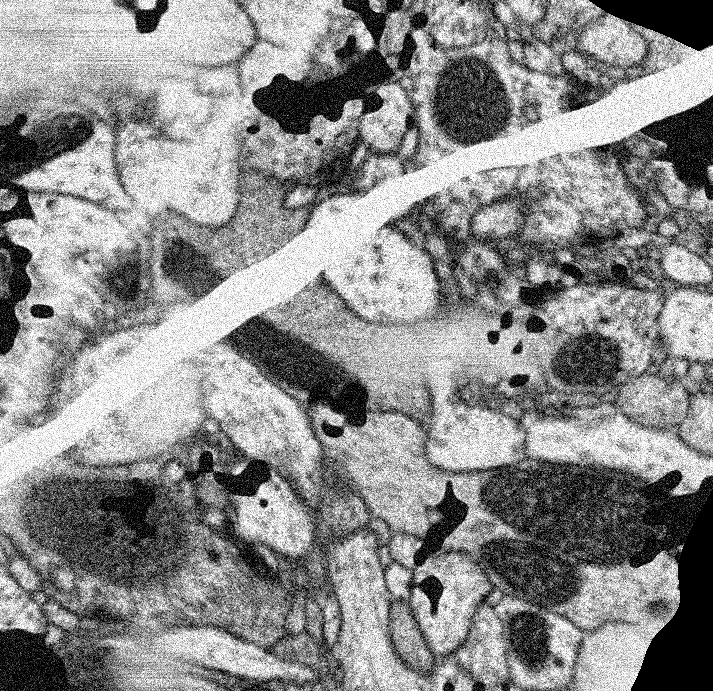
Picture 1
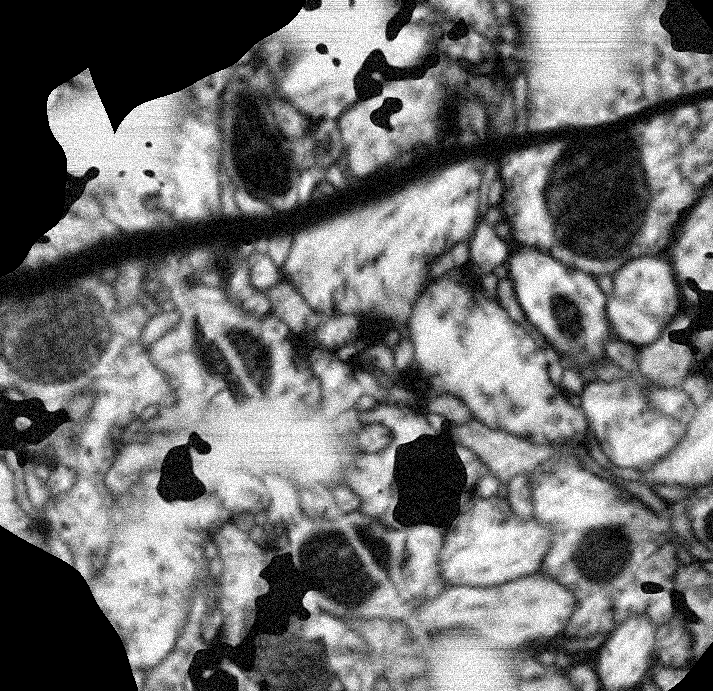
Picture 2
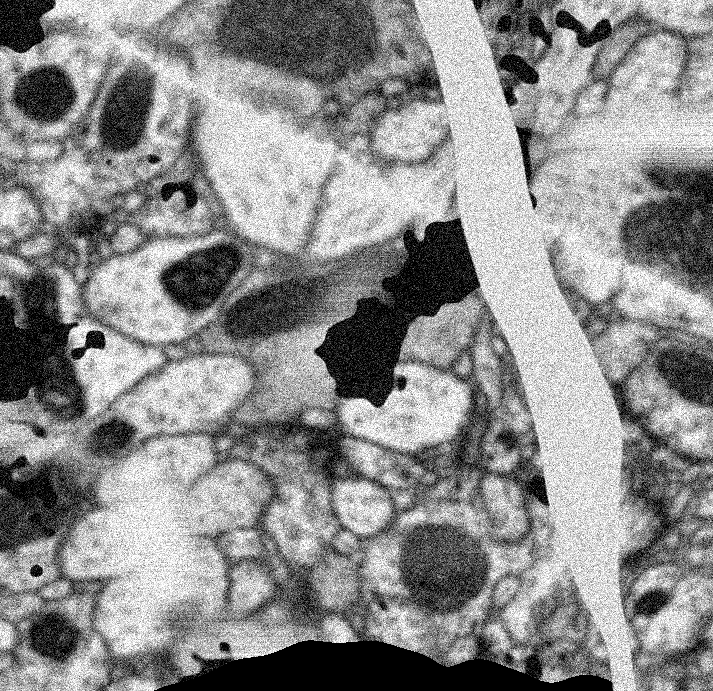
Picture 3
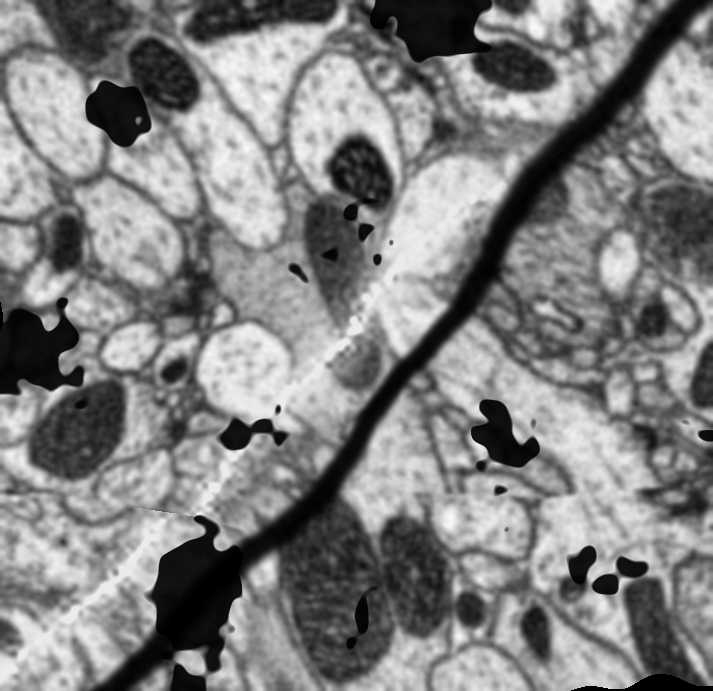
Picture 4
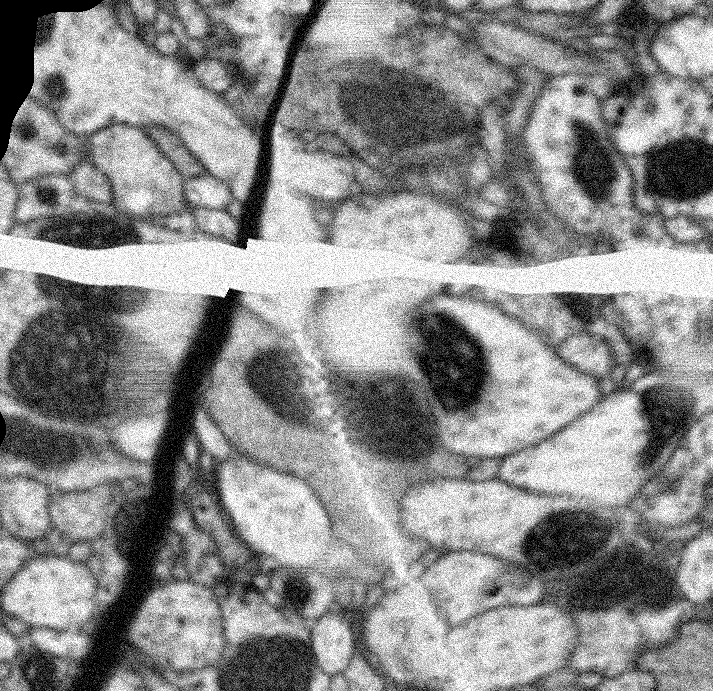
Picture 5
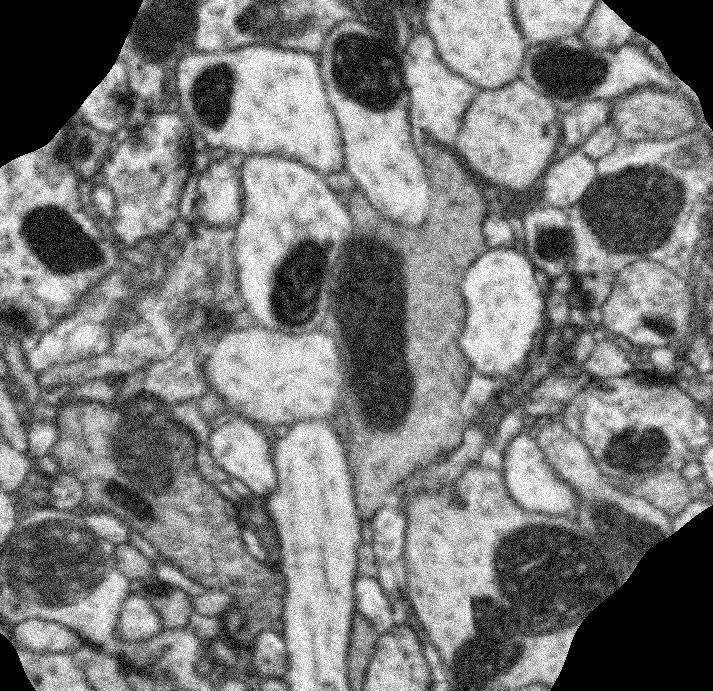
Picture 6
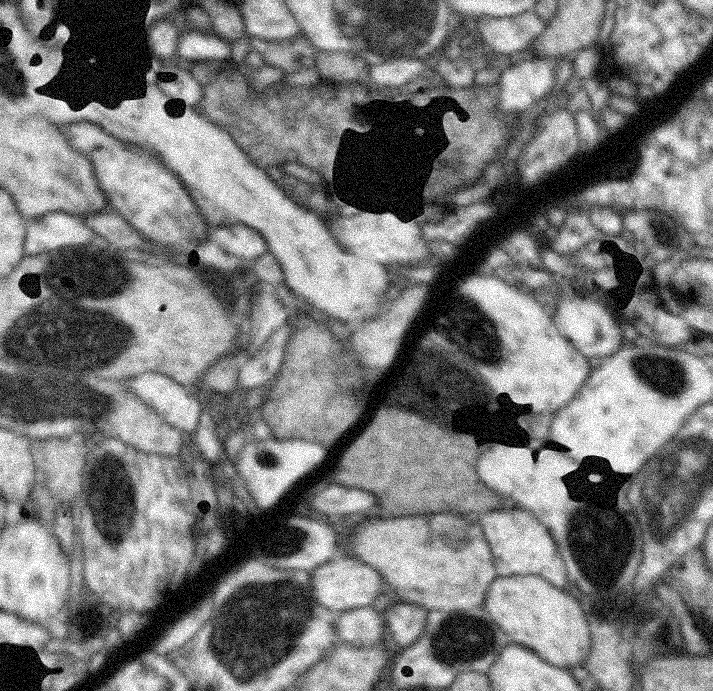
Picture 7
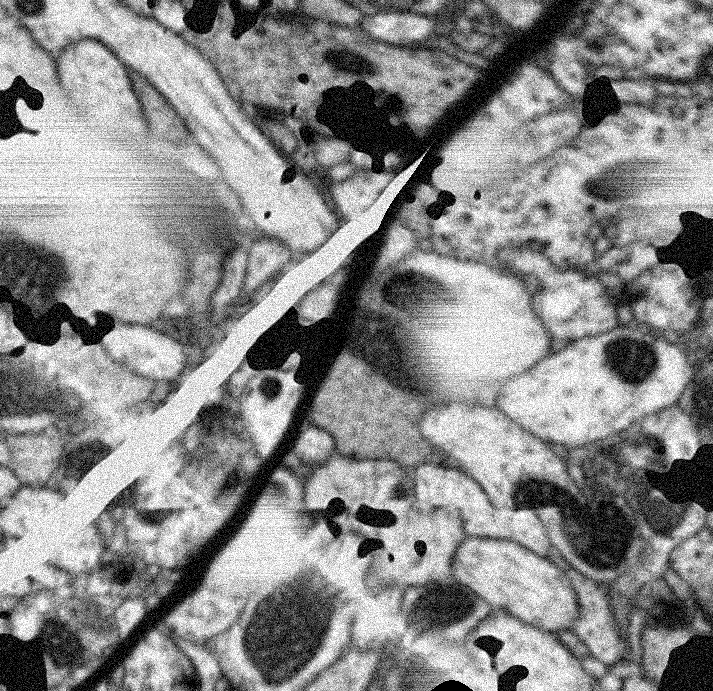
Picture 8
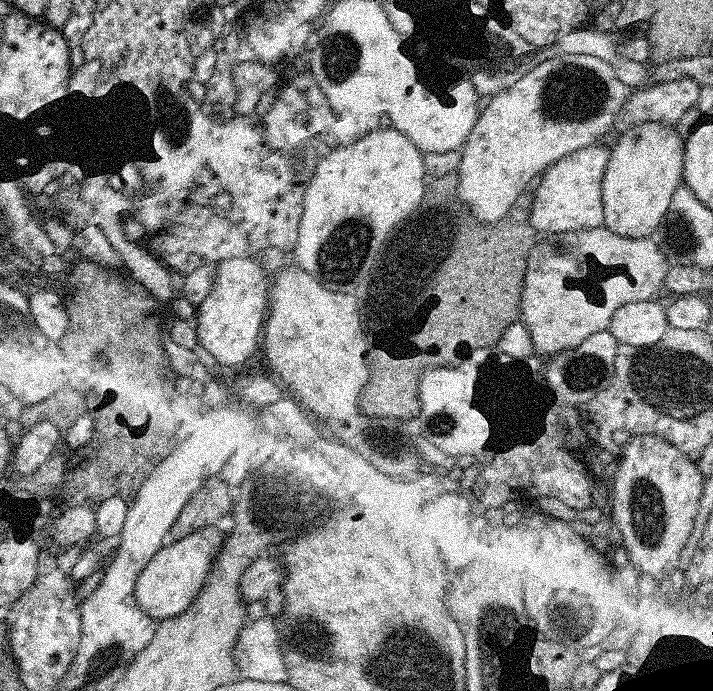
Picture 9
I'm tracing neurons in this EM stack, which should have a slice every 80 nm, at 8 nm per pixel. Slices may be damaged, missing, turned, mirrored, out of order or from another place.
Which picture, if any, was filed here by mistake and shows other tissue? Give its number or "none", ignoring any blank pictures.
2

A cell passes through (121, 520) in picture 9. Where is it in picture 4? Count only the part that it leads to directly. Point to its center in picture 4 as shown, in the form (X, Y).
(619, 394)

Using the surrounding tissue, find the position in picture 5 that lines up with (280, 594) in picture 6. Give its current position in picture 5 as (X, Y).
(244, 119)

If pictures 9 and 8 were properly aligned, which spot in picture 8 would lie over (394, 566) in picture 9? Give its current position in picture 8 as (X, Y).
(109, 284)

